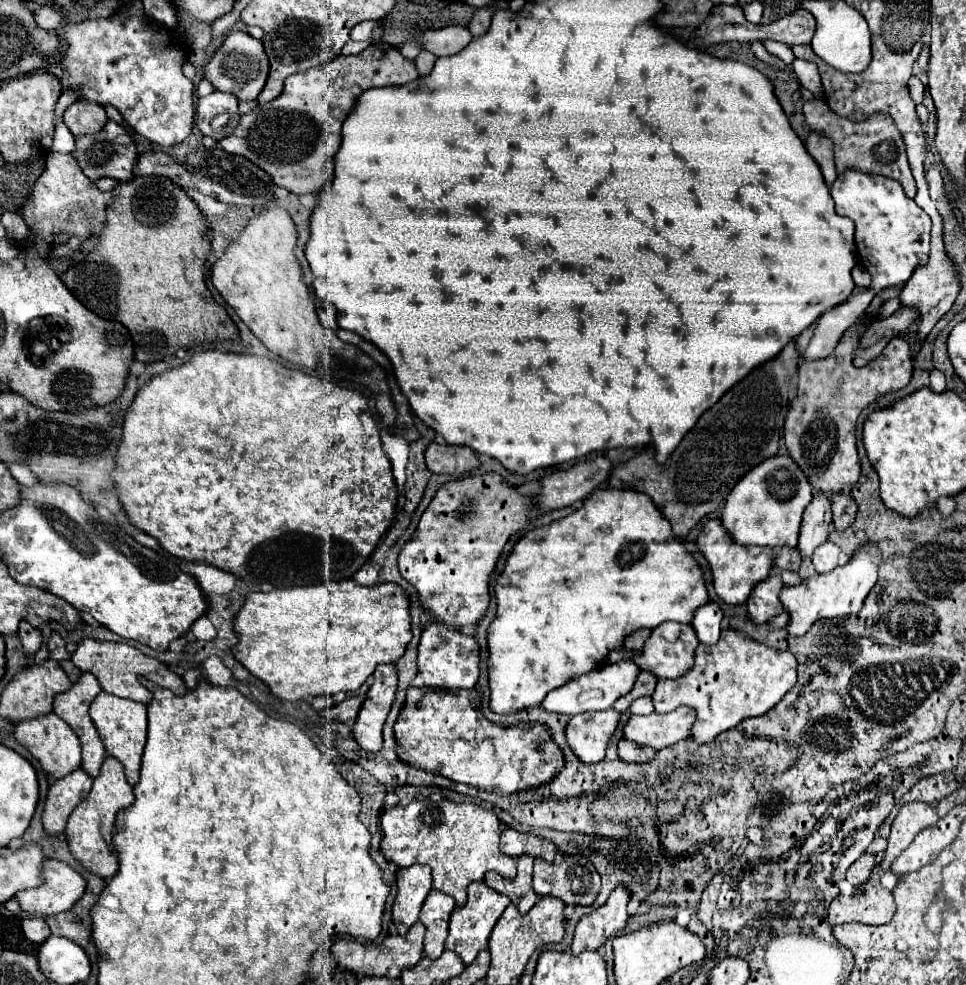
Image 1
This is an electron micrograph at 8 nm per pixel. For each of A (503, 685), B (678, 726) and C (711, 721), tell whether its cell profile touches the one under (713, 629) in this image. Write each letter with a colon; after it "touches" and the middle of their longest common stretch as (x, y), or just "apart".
A: touches (697, 609)
B: apart
C: touches (713, 643)

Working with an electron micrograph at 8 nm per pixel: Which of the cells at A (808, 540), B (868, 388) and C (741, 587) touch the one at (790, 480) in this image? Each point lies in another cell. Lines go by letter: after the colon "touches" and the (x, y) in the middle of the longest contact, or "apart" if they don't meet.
A: touches (801, 519)
B: touches (802, 470)
C: touches (742, 544)

